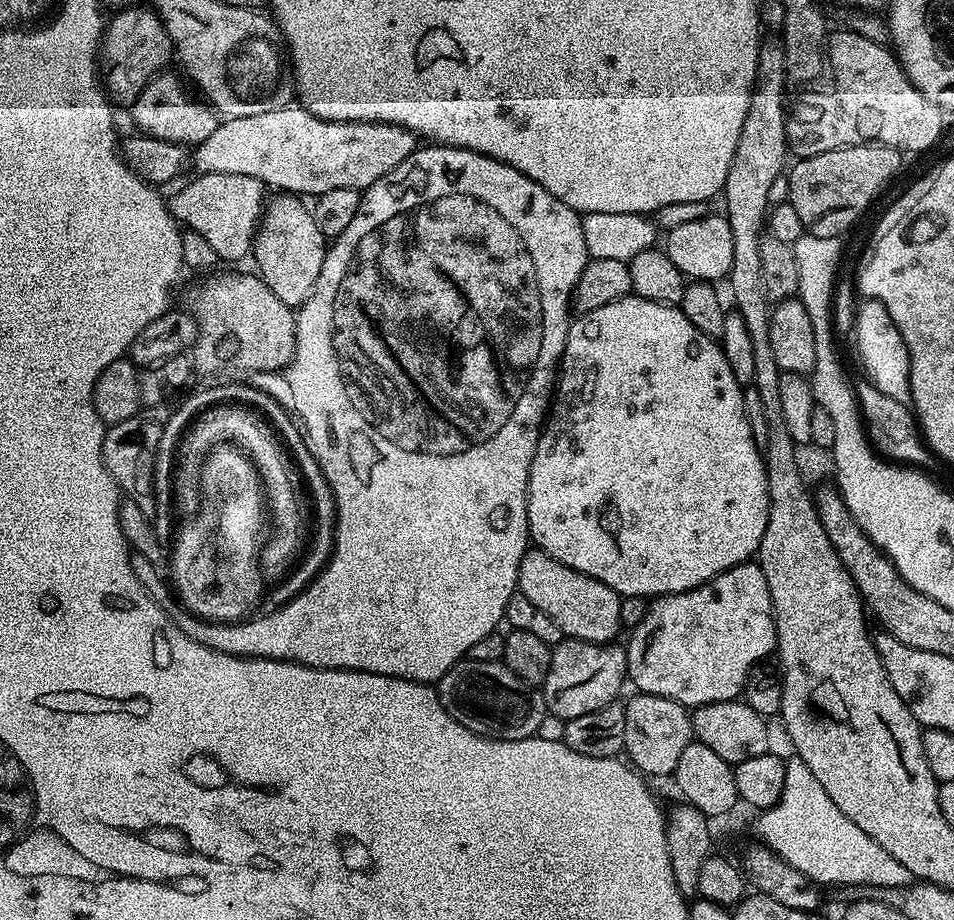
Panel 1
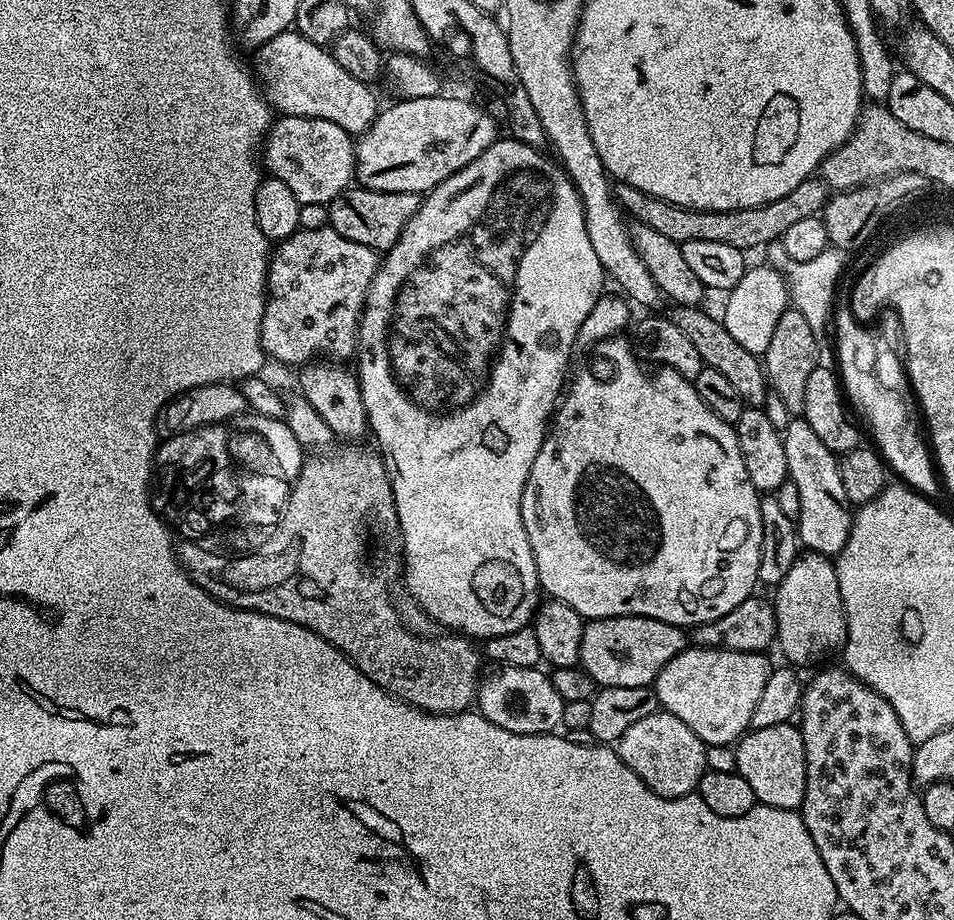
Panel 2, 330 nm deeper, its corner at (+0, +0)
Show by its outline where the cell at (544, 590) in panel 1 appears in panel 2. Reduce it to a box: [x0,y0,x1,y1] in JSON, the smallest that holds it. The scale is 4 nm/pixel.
[579,616,690,688]

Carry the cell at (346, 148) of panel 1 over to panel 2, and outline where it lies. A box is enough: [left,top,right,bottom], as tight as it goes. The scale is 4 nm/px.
[354,94,498,194]

